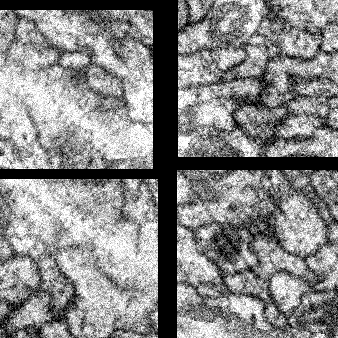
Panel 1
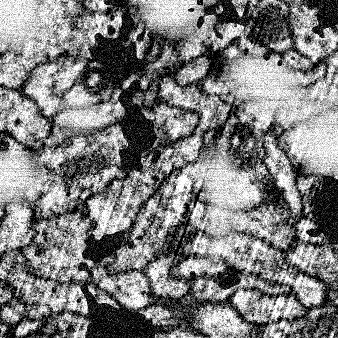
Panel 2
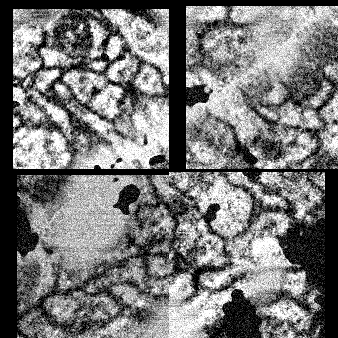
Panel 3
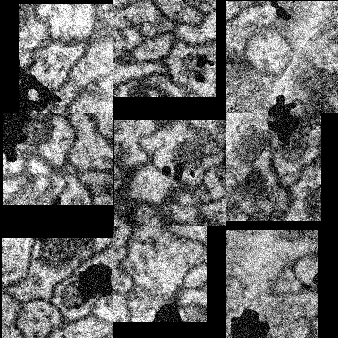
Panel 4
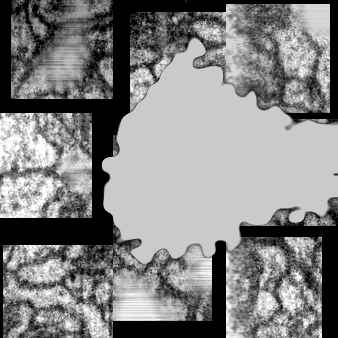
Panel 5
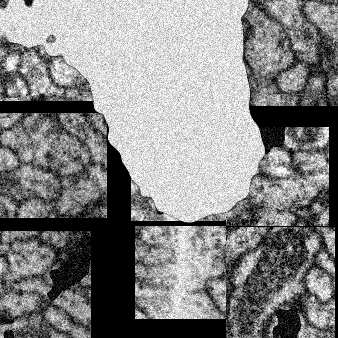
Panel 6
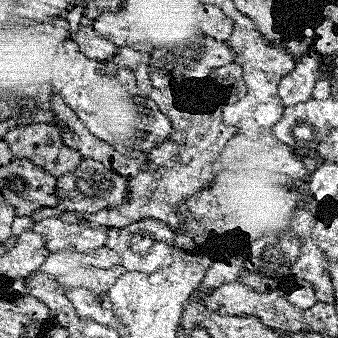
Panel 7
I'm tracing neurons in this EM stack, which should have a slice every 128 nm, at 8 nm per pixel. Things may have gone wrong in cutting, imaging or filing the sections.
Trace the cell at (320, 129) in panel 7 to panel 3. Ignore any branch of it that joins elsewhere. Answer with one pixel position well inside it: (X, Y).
(290, 115)

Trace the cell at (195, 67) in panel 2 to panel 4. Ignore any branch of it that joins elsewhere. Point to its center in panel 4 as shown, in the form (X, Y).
(288, 284)

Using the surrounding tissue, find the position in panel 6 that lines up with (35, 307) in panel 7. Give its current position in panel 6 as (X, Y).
(28, 322)

